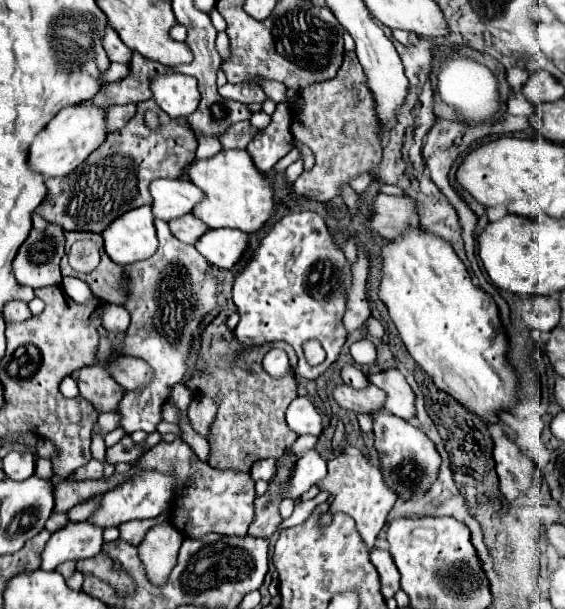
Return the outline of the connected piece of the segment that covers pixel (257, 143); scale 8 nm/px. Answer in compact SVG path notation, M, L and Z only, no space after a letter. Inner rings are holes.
M284 102L276 106L270 126L260 130L252 138L246 150L252 156L256 168L264 174L270 172L272 166L292 150L290 146L290 108Z

